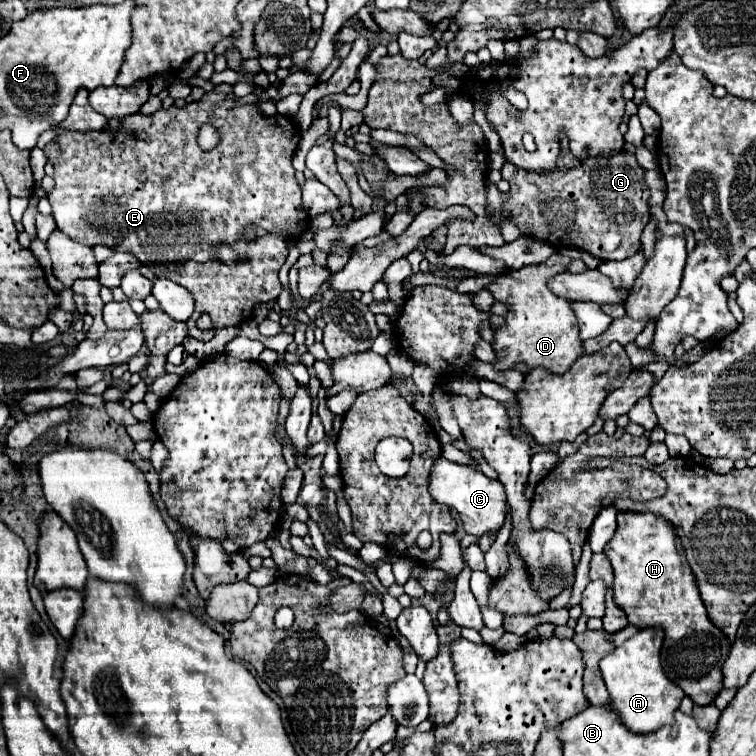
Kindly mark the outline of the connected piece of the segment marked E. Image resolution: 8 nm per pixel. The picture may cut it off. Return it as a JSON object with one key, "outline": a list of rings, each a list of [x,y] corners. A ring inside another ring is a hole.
{"outline":[[[211,91],[211,93],[205,93],[199,101],[187,103],[183,109],[177,109],[177,107],[173,105],[173,107],[169,107],[169,109],[159,109],[157,113],[153,113],[153,115],[149,115],[149,117],[147,117],[147,115],[141,115],[141,113],[135,113],[135,115],[131,115],[131,117],[125,117],[125,119],[123,119],[123,129],[121,129],[117,135],[113,135],[113,133],[109,133],[109,131],[91,131],[91,133],[65,131],[65,133],[61,133],[59,137],[55,137],[55,139],[45,147],[45,149],[47,149],[47,157],[49,157],[49,159],[53,161],[53,165],[55,165],[55,173],[53,173],[55,187],[49,191],[47,199],[49,199],[51,207],[53,207],[53,219],[55,219],[55,223],[57,223],[57,229],[63,231],[65,235],[69,235],[71,239],[75,239],[75,241],[79,241],[79,243],[89,243],[91,247],[95,247],[95,245],[111,245],[111,247],[115,247],[115,249],[119,249],[119,251],[133,251],[141,263],[145,263],[145,265],[151,265],[151,263],[153,263],[153,265],[151,265],[151,271],[153,271],[157,277],[165,277],[165,279],[169,279],[169,281],[175,281],[175,283],[183,285],[183,287],[193,295],[193,299],[195,299],[195,311],[193,311],[193,315],[187,319],[189,337],[195,337],[195,339],[201,339],[201,341],[209,341],[209,339],[215,337],[215,331],[217,331],[217,329],[227,327],[227,325],[237,325],[237,323],[249,319],[251,313],[253,313],[253,307],[255,307],[257,303],[275,301],[275,299],[279,297],[281,283],[279,283],[277,273],[279,273],[281,265],[283,265],[285,259],[287,259],[287,243],[285,243],[283,237],[271,235],[271,229],[283,227],[283,229],[287,231],[285,235],[295,239],[301,231],[305,231],[307,219],[309,219],[309,215],[305,213],[305,209],[303,209],[303,205],[301,205],[301,189],[299,189],[299,185],[297,185],[295,171],[293,171],[293,167],[291,167],[291,157],[293,157],[295,149],[297,149],[297,143],[299,143],[299,133],[295,133],[295,127],[293,127],[291,121],[281,121],[279,117],[263,117],[253,105],[235,107],[231,99],[227,99],[227,97],[223,97],[223,95],[215,93],[215,91]],[[203,123],[211,123],[211,125],[221,133],[221,141],[219,141],[219,145],[217,145],[213,151],[203,151],[203,149],[199,147],[199,143],[197,143],[199,127],[201,127]],[[247,139],[251,141],[251,149],[245,147]],[[139,173],[145,173],[147,179],[145,179],[145,181],[139,181],[139,179],[137,179]],[[91,217],[97,219],[97,221],[103,219],[105,225],[103,225],[103,227],[97,227],[97,225],[91,221]],[[251,227],[267,229],[267,235],[257,237],[257,239],[245,239],[241,233],[243,233],[245,229],[251,229]],[[213,239],[221,239],[221,241],[233,243],[233,247],[237,247],[237,251],[249,255],[247,263],[237,265],[237,267],[227,267],[225,263],[213,261],[213,259],[207,255],[207,245],[213,243]],[[143,249],[161,249],[161,255],[143,255]],[[203,311],[209,313],[209,317],[211,317],[211,321],[213,321],[213,329],[201,331],[201,329],[197,327],[197,319],[201,317]]]}

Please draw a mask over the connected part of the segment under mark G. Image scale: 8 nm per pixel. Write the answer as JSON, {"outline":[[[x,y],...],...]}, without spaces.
{"outline":[[[563,151],[557,171],[549,175],[537,175],[511,163],[503,165],[501,175],[511,183],[507,199],[492,183],[486,189],[487,213],[497,227],[503,225],[503,211],[507,211],[523,235],[547,239],[555,249],[585,249],[601,261],[625,259],[639,249],[641,231],[651,213],[647,209],[649,191],[643,183],[643,169],[637,165],[635,155],[615,153],[611,157],[577,161],[569,151]]]}

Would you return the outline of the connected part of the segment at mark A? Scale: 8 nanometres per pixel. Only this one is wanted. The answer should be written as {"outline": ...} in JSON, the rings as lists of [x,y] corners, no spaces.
{"outline":[[[641,629],[637,635],[629,637],[621,647],[601,659],[601,673],[611,695],[609,707],[619,715],[621,723],[639,735],[661,729],[673,721],[673,713],[679,709],[685,693],[673,687],[663,673],[659,653],[663,635],[661,629]]]}

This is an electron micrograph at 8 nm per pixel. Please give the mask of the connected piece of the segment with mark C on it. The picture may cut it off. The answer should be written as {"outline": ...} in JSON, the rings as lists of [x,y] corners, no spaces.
{"outline":[[[439,457],[429,475],[429,493],[437,503],[443,503],[455,509],[461,515],[465,531],[475,537],[481,537],[487,531],[499,529],[505,521],[507,507],[505,507],[505,491],[501,483],[485,477],[479,469],[471,465],[453,463],[445,457]]]}

